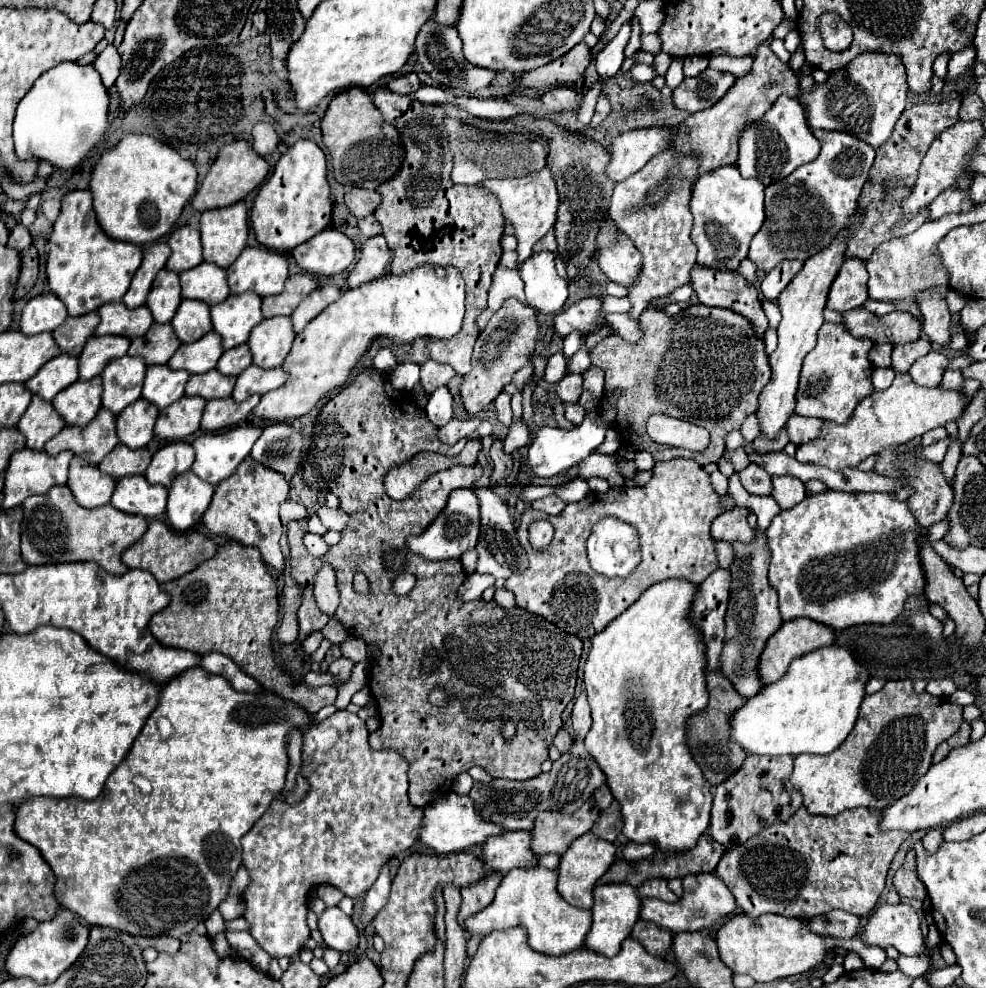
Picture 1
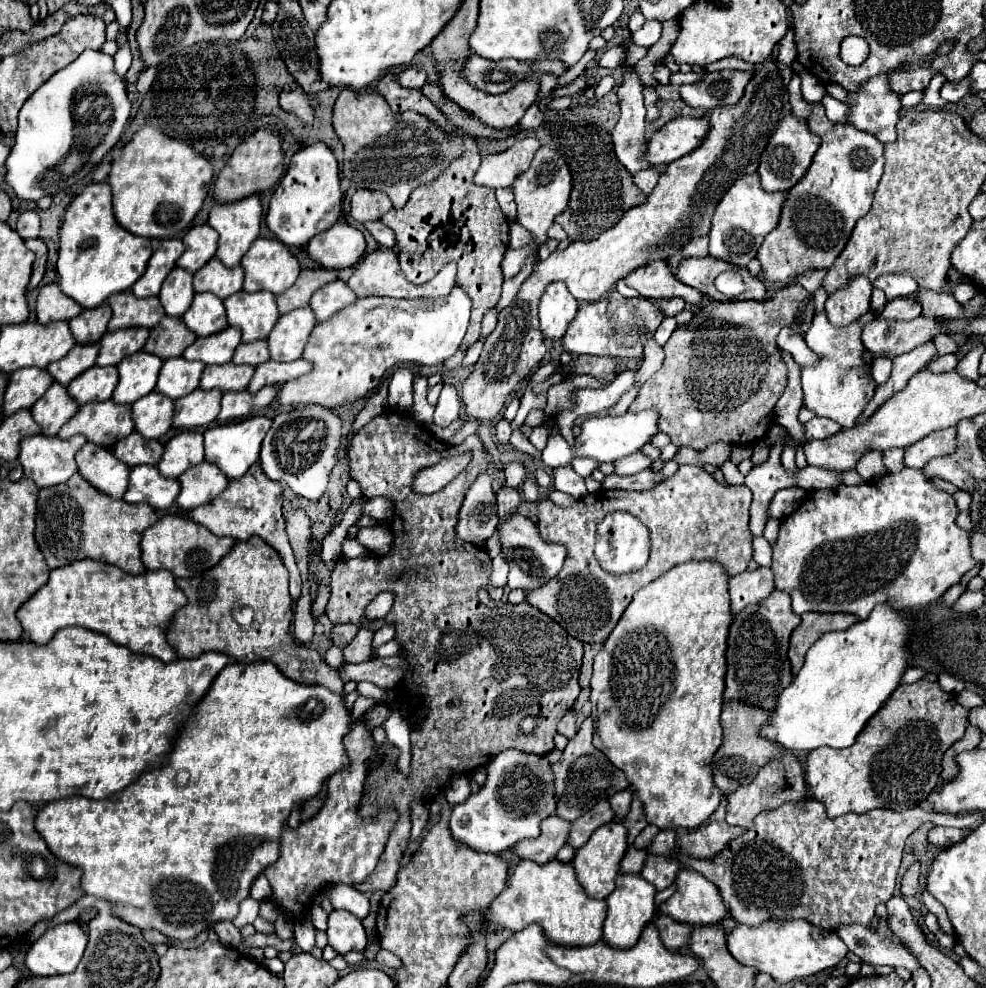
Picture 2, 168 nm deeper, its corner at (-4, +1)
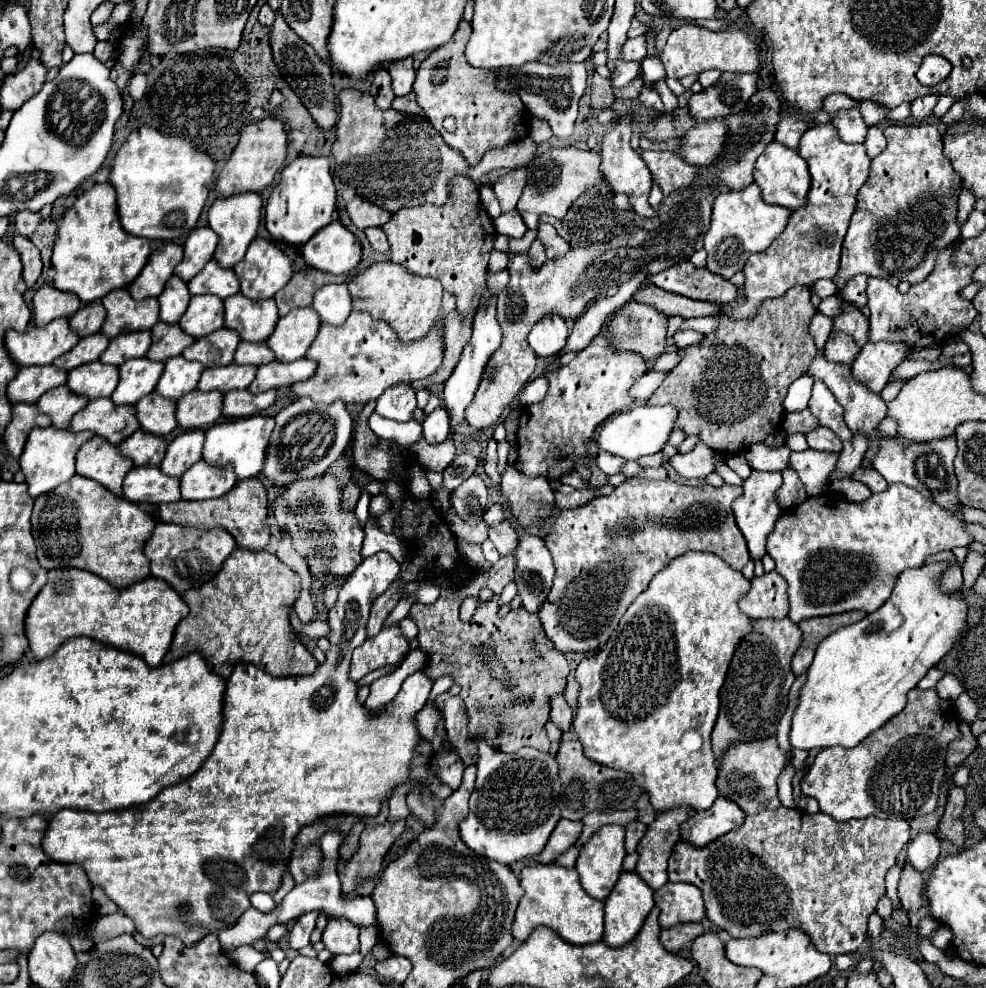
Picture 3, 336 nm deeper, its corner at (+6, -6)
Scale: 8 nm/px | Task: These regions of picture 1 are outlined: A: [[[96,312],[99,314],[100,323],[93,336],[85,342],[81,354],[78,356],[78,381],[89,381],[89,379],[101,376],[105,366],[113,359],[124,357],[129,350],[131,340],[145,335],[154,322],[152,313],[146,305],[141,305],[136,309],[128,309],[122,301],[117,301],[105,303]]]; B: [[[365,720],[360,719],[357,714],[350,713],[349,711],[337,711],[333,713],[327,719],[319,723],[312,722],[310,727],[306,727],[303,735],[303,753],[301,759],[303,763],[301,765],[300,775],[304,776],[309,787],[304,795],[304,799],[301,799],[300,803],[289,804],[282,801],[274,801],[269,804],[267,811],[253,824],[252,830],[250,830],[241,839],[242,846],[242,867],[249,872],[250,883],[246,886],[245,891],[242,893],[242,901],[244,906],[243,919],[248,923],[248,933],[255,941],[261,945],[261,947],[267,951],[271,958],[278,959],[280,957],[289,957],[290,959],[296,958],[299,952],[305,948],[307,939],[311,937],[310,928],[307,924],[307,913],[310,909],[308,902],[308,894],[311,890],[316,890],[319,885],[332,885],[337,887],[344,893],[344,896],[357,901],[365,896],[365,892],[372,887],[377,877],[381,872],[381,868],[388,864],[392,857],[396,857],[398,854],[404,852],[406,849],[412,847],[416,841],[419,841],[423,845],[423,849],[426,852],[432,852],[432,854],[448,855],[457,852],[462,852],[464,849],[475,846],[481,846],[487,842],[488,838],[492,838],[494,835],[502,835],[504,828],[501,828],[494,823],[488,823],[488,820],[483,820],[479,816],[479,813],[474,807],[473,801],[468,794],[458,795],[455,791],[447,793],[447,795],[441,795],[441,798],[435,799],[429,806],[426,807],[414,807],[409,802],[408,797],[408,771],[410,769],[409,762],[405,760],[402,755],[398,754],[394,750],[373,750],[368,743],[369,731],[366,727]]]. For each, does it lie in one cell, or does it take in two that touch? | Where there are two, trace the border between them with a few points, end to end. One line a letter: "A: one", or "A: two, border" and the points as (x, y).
A: two, border (93, 336), (117, 334), (125, 336), (130, 340)
B: two, border (423, 808), (420, 824), (417, 840)

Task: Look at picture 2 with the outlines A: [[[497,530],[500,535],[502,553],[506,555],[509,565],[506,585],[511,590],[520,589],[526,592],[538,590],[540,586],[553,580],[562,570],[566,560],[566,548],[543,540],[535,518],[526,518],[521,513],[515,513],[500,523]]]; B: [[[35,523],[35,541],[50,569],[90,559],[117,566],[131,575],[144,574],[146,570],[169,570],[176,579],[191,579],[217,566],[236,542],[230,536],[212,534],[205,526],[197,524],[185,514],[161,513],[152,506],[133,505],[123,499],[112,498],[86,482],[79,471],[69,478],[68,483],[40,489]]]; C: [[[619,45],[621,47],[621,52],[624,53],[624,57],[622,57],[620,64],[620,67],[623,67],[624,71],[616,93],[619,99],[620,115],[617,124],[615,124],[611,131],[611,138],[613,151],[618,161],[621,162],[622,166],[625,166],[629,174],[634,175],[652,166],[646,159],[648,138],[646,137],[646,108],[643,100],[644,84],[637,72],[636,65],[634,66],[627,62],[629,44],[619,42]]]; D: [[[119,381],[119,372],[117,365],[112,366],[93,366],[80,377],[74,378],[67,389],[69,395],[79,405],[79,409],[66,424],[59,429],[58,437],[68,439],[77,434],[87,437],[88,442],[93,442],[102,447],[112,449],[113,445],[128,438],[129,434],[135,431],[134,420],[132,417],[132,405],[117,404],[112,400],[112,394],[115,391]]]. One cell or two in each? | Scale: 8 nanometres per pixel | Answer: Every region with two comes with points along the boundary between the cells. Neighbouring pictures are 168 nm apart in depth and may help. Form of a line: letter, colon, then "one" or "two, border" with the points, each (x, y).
A: one
B: two, border (161, 513), (158, 519), (141, 537), (140, 557), (146, 569)
C: one
D: two, border (111, 399), (91, 401), (79, 407)

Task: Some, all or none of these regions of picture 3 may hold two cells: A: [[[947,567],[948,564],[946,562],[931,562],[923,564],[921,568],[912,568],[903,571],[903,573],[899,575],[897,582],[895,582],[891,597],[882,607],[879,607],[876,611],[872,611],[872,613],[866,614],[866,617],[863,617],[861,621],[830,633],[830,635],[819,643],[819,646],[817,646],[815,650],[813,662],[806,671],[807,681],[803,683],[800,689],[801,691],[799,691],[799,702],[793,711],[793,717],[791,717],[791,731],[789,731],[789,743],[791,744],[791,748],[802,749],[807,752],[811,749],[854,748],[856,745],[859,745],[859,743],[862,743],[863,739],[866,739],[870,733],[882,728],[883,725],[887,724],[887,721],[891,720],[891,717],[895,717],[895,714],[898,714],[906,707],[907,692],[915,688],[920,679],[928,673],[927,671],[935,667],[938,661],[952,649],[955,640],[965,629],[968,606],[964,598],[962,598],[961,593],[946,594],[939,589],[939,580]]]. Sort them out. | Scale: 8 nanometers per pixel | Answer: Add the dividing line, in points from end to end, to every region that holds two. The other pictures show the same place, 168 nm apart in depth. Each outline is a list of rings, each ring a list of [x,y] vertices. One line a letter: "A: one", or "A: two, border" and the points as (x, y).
A: one

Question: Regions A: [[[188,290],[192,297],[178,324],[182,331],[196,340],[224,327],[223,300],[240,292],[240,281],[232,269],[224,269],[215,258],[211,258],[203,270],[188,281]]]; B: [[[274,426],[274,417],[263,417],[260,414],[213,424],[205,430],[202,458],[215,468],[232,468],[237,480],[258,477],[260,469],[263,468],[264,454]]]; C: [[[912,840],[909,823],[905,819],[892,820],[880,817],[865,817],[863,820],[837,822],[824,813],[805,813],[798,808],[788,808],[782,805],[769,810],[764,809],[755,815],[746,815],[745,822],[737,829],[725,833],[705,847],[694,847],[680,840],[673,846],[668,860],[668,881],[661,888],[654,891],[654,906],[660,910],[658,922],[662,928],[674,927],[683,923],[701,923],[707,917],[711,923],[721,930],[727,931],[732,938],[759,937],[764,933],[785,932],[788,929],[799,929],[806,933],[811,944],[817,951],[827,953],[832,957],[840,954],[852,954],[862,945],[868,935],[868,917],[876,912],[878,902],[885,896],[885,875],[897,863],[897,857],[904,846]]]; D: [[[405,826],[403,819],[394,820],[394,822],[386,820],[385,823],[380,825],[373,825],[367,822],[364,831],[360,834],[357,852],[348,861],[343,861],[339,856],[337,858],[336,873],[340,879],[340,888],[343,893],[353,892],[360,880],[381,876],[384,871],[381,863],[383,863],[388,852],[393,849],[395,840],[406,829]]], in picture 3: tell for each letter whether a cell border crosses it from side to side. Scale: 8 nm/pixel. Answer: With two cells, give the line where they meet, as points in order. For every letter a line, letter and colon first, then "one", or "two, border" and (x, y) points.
A: two, border (192, 296), (210, 293), (222, 300)
B: one
C: two, border (668, 881), (676, 882), (682, 880), (694, 884), (701, 891), (707, 916)
D: one

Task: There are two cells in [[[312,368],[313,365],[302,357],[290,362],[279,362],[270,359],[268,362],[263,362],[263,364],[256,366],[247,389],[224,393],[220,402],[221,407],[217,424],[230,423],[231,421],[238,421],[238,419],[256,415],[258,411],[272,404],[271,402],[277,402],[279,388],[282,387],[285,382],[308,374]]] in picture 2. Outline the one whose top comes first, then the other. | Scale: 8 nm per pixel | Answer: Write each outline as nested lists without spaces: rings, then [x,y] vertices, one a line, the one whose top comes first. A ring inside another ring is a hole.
[[[302,357],[290,362],[279,362],[270,359],[268,362],[263,362],[263,364],[255,367],[247,391],[250,394],[256,394],[267,385],[280,388],[285,382],[308,374],[312,368],[313,365]]]
[[[267,385],[256,394],[250,394],[247,389],[224,393],[217,424],[230,423],[256,415],[258,411],[272,404],[271,402],[277,402],[278,391],[278,387]]]

